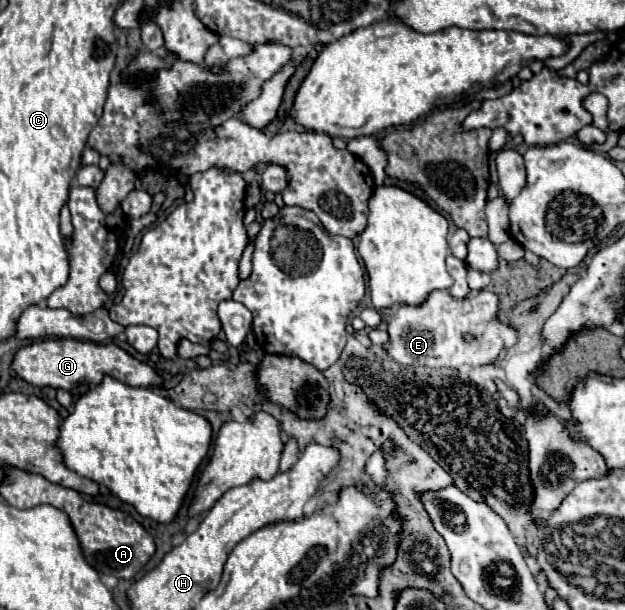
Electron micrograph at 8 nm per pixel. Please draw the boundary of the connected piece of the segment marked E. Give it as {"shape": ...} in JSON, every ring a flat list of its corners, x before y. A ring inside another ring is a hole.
{"shape":[[487,289,465,299,455,299,449,291,435,291,427,303,419,307,401,307,391,315,387,325,391,345,387,345,385,351,405,367,479,367,493,363,503,349,517,343,515,329,497,321,497,303,497,295],[461,333,473,333,477,339,465,343]]}

